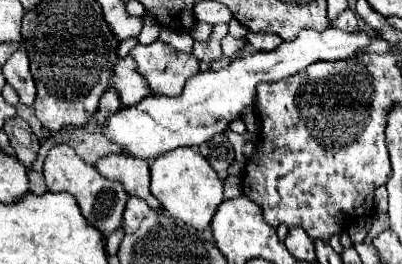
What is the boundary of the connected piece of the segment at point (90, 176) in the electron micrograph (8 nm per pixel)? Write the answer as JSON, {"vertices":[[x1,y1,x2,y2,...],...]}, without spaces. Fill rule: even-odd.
{"vertices":[[57,144,49,150,49,154,45,158,45,166,43,166,43,176,45,176,49,192,51,190,67,190,71,196,75,196,83,216,95,228,99,228,103,236,121,228,123,210,125,210,125,202,127,202,127,192,123,190,123,186,117,180,109,180,109,178,101,176,99,170,95,166,87,164,81,156,77,156,71,146]]}

